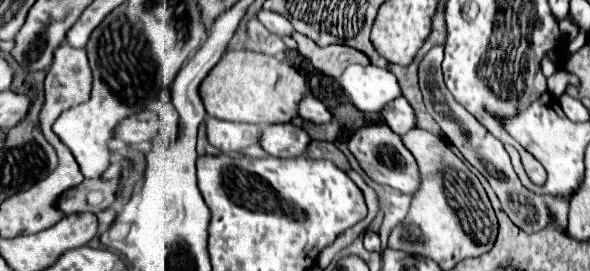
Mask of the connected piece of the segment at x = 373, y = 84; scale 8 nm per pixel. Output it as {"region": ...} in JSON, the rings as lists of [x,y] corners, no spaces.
{"region":[[[350,65],[342,75],[342,89],[364,113],[380,113],[390,101],[402,97],[396,75],[376,65]]]}

